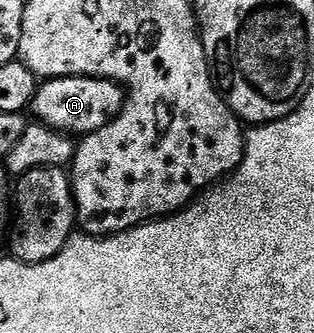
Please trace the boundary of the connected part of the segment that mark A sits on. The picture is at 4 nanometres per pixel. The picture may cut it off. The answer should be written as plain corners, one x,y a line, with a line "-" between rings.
55,76
40,85
31,105
36,119
74,138
90,136
95,130
107,126
121,113
127,92
115,80
97,80
93,76

